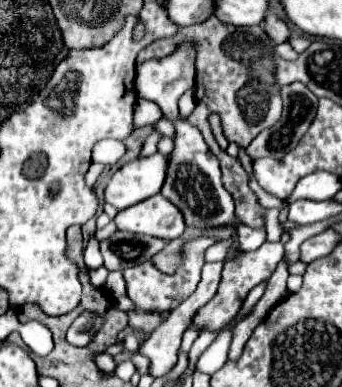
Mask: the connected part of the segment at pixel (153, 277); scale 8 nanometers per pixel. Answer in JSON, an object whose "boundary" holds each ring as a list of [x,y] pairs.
{"boundary":[[[201,236],[201,238],[191,238],[183,244],[181,248],[181,264],[177,268],[177,272],[173,276],[167,276],[163,272],[159,272],[153,264],[153,260],[147,260],[143,264],[137,264],[137,266],[131,266],[123,272],[125,276],[125,282],[127,282],[127,296],[135,302],[135,306],[139,310],[145,310],[145,312],[151,312],[151,310],[159,310],[163,314],[167,314],[169,310],[177,308],[183,300],[187,300],[187,296],[191,296],[201,280],[201,268],[205,264],[205,250],[213,244],[217,244],[219,240],[217,238],[207,238],[207,236]]]}

